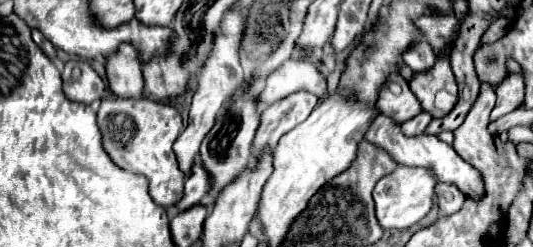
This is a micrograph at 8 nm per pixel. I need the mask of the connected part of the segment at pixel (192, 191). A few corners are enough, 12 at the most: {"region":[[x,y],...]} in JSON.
{"region":[[201,163],[193,165],[191,177],[175,209],[195,207],[209,191],[209,173]]}

